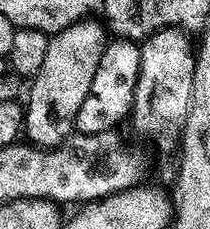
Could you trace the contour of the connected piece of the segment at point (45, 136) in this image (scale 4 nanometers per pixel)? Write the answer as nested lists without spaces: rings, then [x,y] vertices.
[[[87,22],[72,23],[67,30],[50,38],[47,53],[43,57],[43,66],[37,75],[32,76],[30,83],[33,84],[30,87],[28,84],[27,99],[29,95],[29,103],[24,104],[25,125],[23,131],[30,144],[44,148],[54,147],[64,143],[70,135],[74,134],[74,120],[79,113],[79,105],[83,105],[84,99],[91,93],[91,81],[95,77],[95,69],[99,69],[99,57],[103,57],[107,42],[106,28],[100,22],[98,22],[99,24]]]

